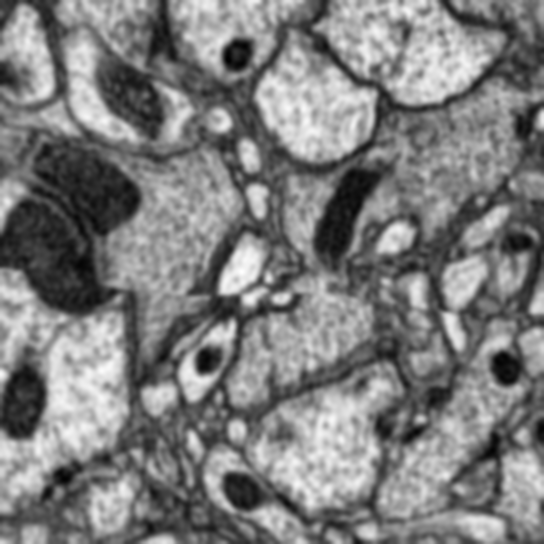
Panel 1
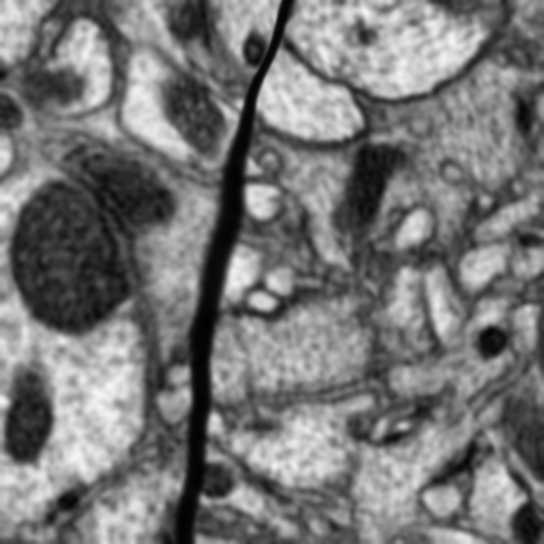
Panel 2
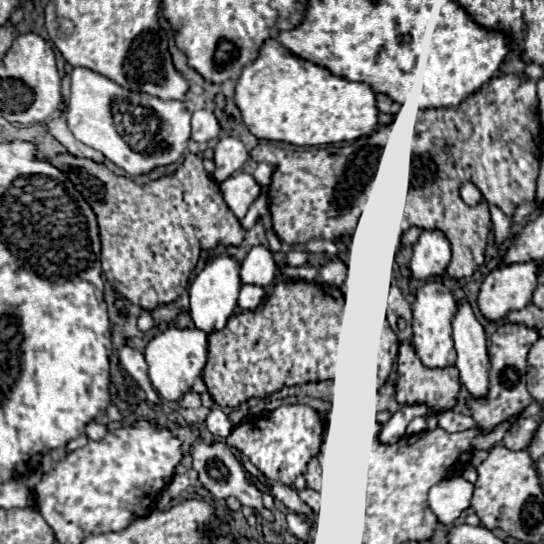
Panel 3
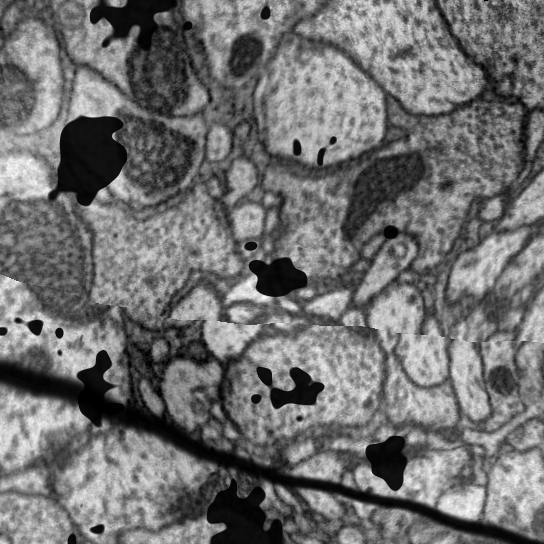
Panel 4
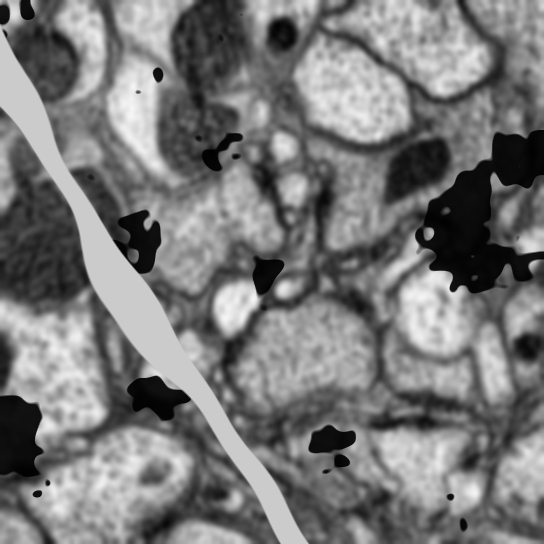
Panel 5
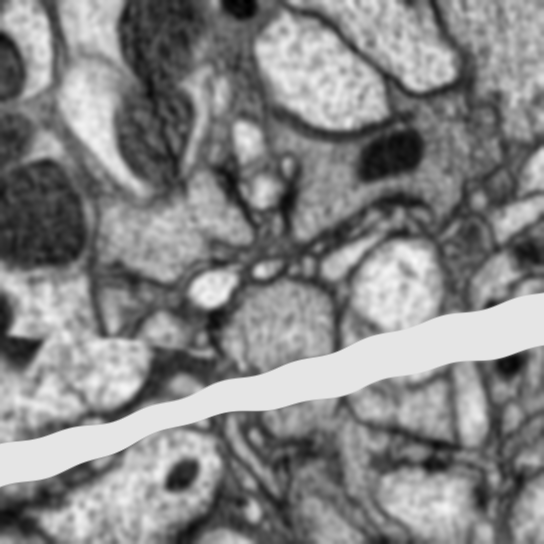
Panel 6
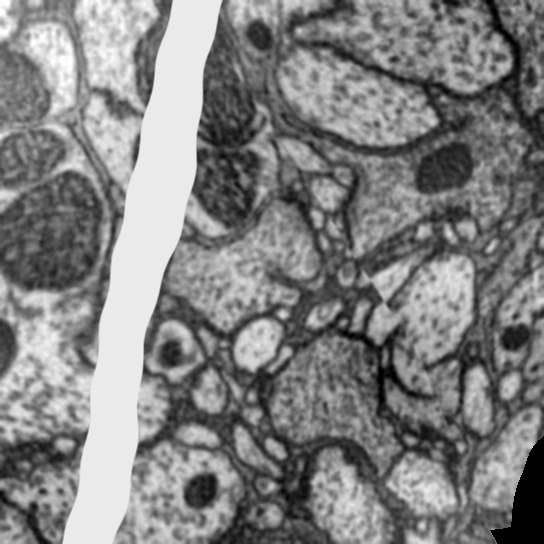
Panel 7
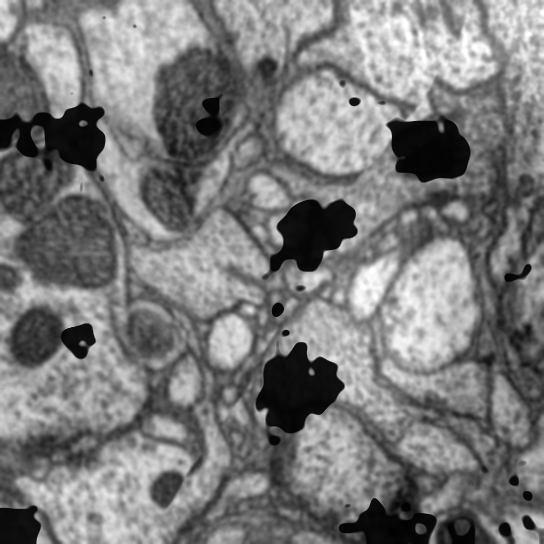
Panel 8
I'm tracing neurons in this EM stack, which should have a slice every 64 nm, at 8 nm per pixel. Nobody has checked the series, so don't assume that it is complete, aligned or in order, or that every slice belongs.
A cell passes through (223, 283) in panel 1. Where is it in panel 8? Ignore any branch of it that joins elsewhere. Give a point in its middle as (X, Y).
(233, 338)

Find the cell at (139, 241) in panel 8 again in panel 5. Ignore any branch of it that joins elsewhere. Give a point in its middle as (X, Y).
(131, 168)

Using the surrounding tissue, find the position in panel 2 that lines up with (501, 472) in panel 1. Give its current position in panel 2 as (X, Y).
(470, 485)

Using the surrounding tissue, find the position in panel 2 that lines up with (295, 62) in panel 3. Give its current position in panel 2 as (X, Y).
(288, 53)

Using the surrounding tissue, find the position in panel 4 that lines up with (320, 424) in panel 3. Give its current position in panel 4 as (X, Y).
(356, 454)

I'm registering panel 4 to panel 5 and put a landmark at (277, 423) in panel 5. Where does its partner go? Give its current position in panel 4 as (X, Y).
(279, 463)

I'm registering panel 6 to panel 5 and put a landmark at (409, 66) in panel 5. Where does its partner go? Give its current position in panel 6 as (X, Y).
(384, 58)

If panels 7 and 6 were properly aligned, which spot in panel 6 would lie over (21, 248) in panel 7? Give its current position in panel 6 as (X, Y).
(12, 231)

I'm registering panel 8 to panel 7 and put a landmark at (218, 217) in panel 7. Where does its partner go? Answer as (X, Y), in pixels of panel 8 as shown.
(162, 218)

